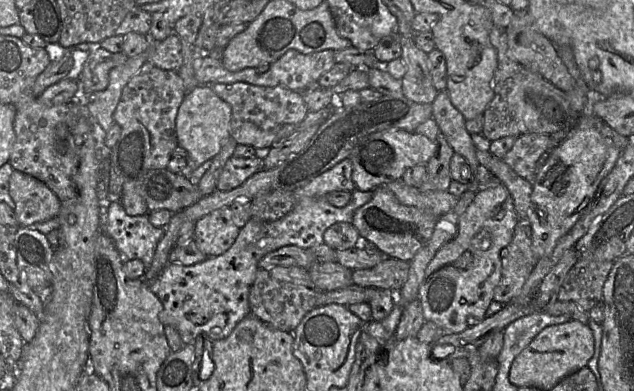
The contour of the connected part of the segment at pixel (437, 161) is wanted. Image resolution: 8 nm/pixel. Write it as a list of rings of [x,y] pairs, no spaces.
[[[442,133],[439,134],[436,142],[436,153],[426,164],[427,173],[422,185],[419,187],[421,192],[448,191],[452,181],[450,161],[455,151],[448,144]]]

